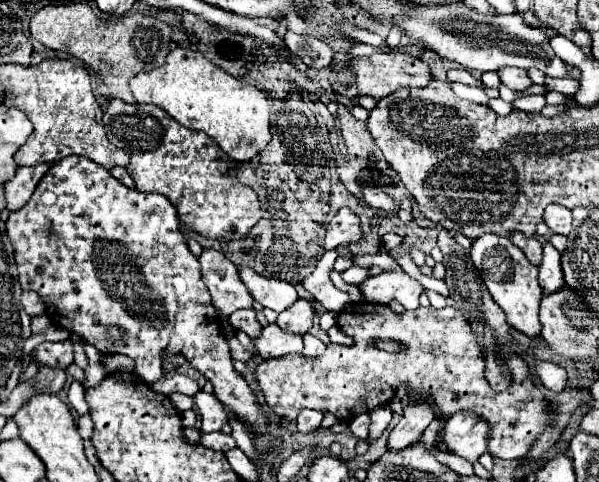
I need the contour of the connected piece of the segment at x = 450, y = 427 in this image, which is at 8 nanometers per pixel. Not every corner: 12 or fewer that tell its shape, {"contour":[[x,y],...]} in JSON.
{"contour":[[463,412],[441,430],[443,450],[475,462],[487,424]]}

